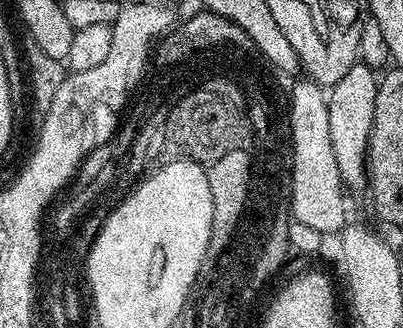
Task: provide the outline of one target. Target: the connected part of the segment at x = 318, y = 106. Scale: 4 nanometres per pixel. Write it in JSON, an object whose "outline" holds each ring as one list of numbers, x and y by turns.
{"outline":[[301,77,296,80,297,84,293,87,293,95,288,96,288,114,289,123,292,127,292,187,289,195,289,206,291,208,291,215,294,220,303,225,308,225,310,229,319,229,319,233,323,237,329,237,329,235,336,236,338,233,345,230,347,226,347,220,345,220,345,195,346,192,343,190,343,184,339,177,339,167,335,165,335,153,331,150,331,129,327,125,327,105,329,100,326,92,322,89,318,83,314,83,312,79,308,77]]}

